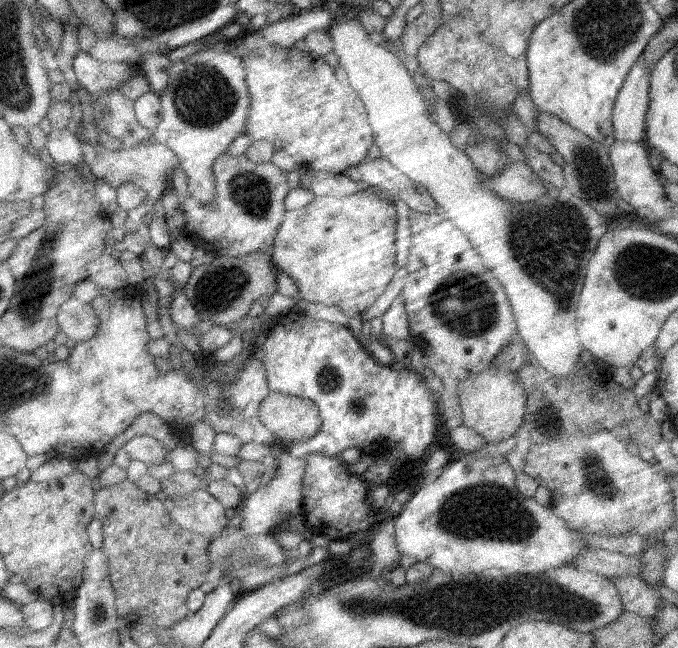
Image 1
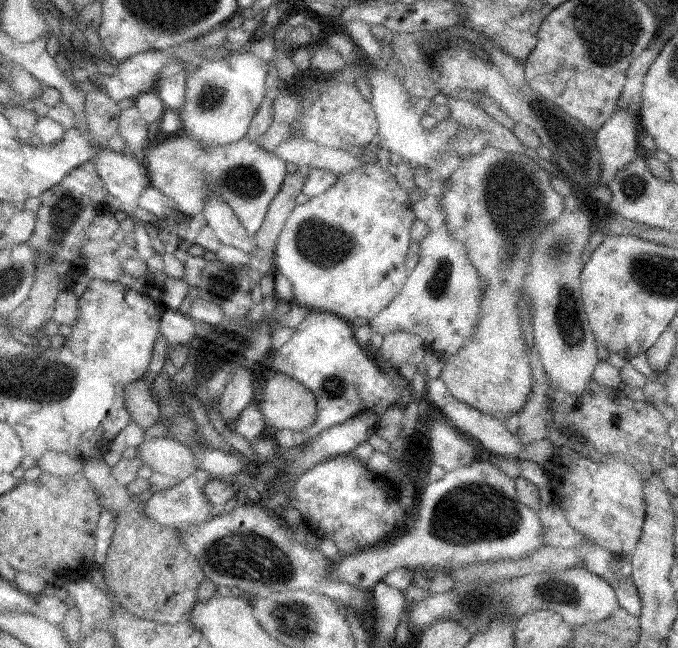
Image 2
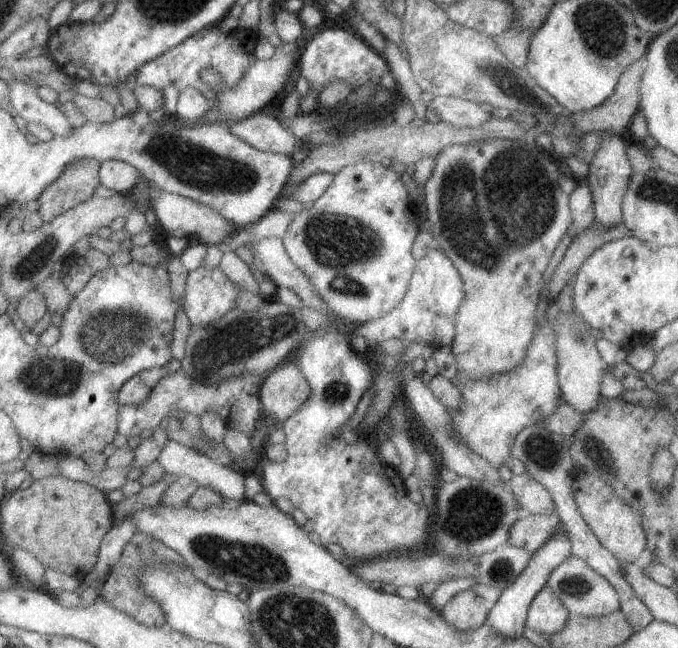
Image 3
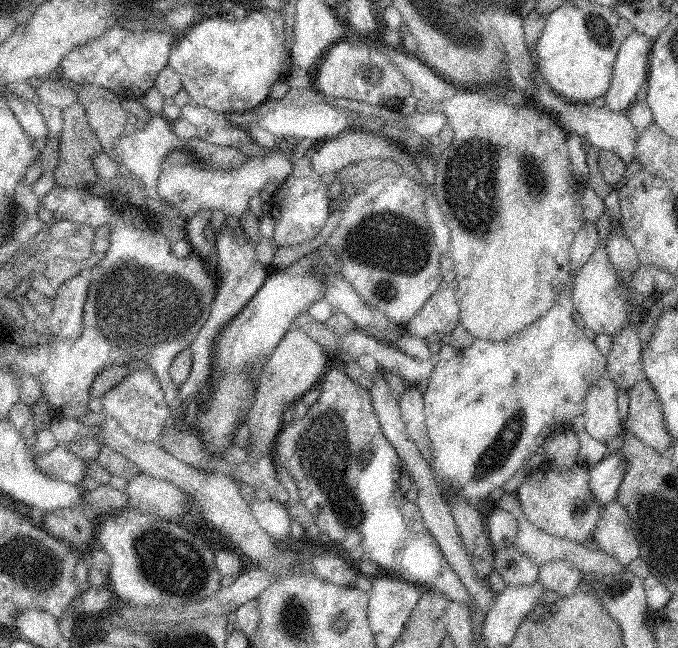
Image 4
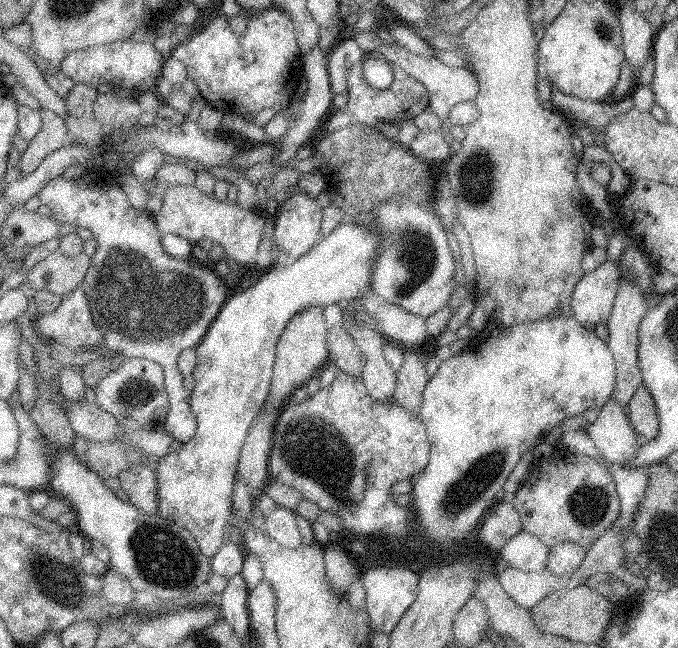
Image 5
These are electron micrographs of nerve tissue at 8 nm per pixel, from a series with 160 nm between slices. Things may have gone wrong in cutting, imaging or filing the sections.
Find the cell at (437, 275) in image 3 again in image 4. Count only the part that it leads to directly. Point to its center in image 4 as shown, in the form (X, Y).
(439, 316)

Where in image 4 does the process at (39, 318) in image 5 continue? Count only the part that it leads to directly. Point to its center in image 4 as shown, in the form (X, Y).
(68, 320)

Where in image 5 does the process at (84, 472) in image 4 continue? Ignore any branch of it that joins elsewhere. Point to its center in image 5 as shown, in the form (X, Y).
(30, 471)

